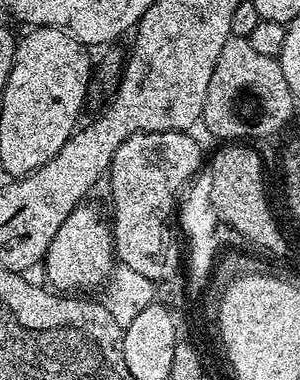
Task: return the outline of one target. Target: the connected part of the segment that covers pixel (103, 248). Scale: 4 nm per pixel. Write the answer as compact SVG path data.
M79 205L78 208L60 225L60 233L52 241L44 260L45 282L58 293L90 293L93 287L101 288L111 278L116 267L116 252L114 250L114 232L111 224L94 207Z

